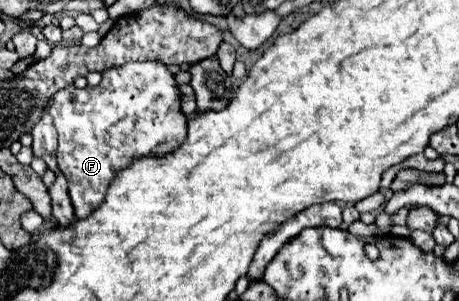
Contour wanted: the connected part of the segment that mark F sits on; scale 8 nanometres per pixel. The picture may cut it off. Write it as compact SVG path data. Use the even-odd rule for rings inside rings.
M143 61L143 63L125 63L103 71L103 81L97 87L79 89L75 85L57 91L49 113L55 121L59 133L57 161L59 169L67 177L71 203L75 207L77 219L87 219L97 207L101 207L105 193L119 171L129 167L133 159L141 157L165 157L187 139L187 117L181 111L179 83L163 61Z

